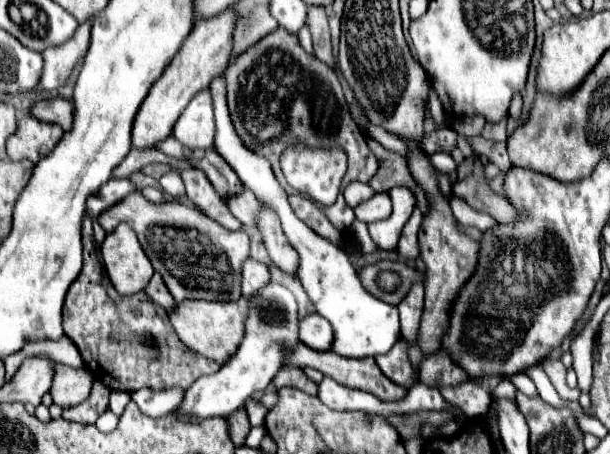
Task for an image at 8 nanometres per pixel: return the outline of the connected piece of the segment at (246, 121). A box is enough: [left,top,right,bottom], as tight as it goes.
[226,27,380,195]

